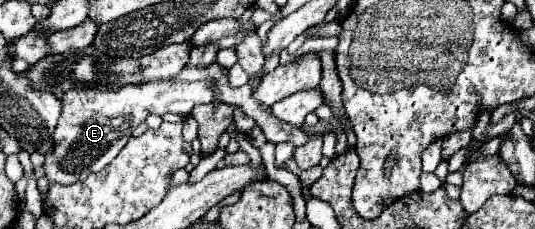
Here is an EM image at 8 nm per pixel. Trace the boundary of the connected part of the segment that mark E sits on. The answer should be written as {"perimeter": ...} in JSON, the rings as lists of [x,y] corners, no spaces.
{"perimeter":[[[151,81],[141,85],[123,85],[117,91],[93,91],[93,89],[69,89],[63,93],[63,111],[51,133],[51,151],[45,155],[45,175],[49,181],[71,185],[77,175],[75,169],[93,169],[95,173],[109,165],[117,153],[127,145],[135,127],[147,119],[147,115],[165,115],[189,111],[197,103],[211,103],[209,83],[173,83]]]}

